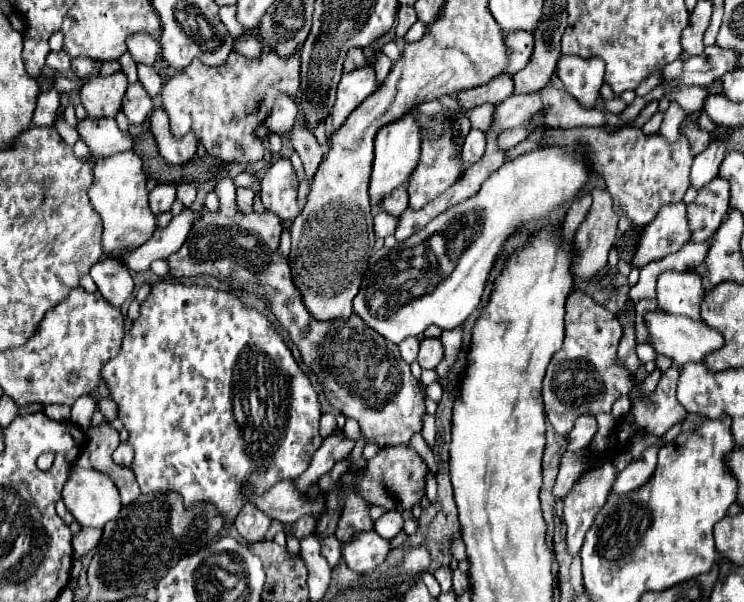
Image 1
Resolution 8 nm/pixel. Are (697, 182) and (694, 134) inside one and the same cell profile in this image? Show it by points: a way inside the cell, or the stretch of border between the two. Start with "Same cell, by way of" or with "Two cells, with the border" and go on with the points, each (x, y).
Two cells, with the border (694, 157), (697, 157), (699, 154), (701, 154), (701, 152), (704, 152), (714, 142), (715, 138)

